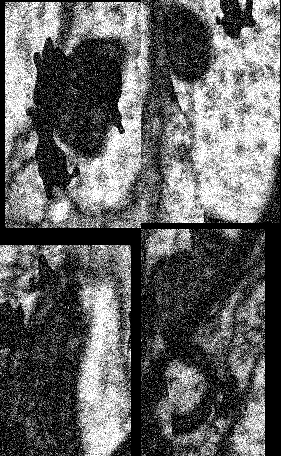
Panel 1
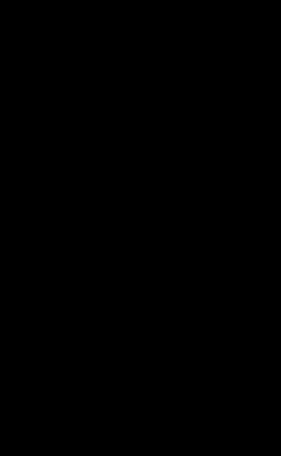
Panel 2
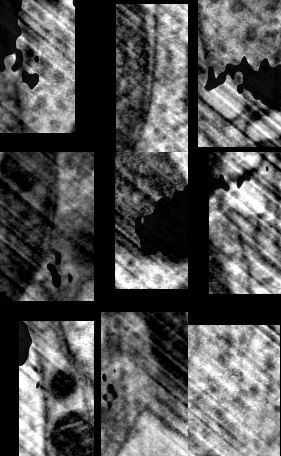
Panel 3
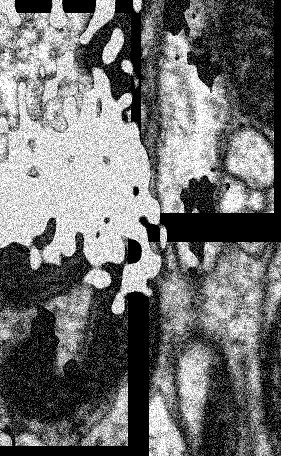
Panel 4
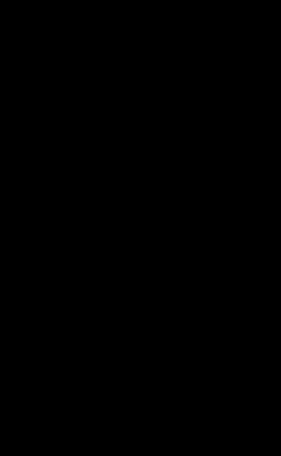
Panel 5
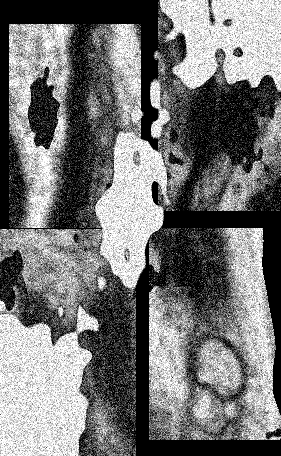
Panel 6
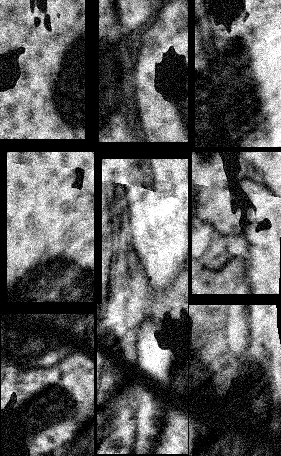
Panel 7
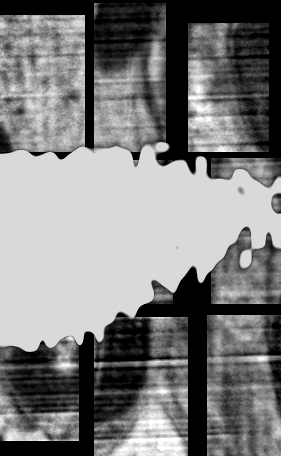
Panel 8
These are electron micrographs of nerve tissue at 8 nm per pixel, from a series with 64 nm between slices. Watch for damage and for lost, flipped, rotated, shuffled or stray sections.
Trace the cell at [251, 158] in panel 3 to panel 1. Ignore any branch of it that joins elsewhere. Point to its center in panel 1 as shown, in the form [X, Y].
[31, 188]

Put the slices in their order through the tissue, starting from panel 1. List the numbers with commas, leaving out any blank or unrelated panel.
1, 7, 6, 4, 8, 3

